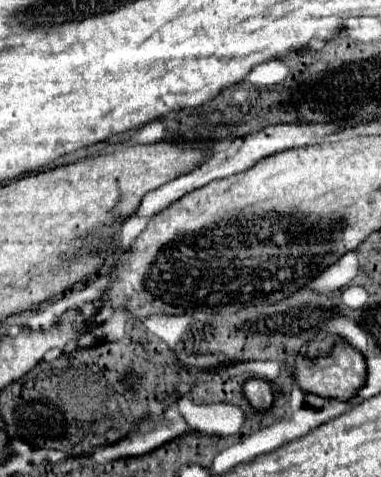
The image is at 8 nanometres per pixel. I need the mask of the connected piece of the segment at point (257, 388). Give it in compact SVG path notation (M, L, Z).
M250 378L244 384L244 394L248 398L248 402L252 404L252 408L264 412L272 406L272 386L262 380L262 378Z

